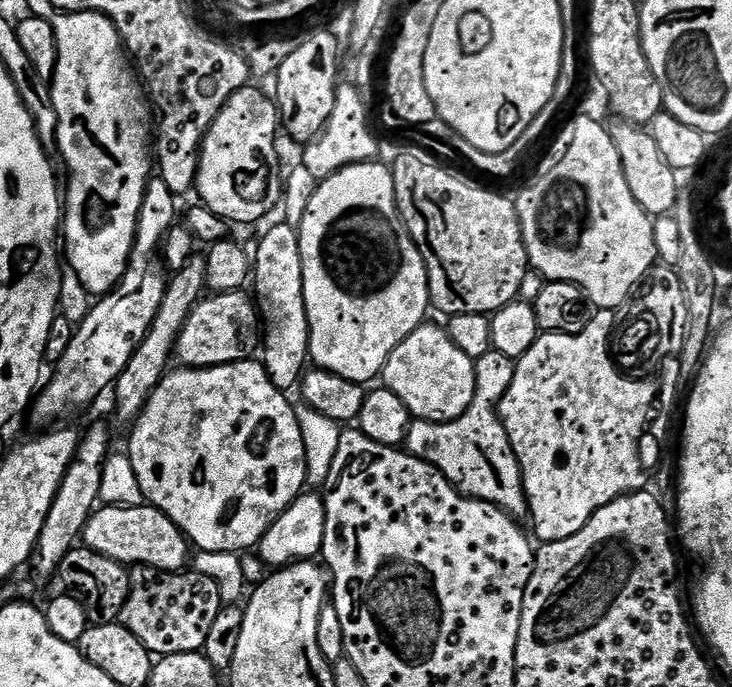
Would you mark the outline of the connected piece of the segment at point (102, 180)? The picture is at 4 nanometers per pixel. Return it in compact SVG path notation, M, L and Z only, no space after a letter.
M66 12L57 17L54 20L54 34L58 38L58 66L52 75L50 87L54 98L54 110L58 114L56 148L64 155L64 164L68 167L68 188L66 184L66 199L62 204L62 244L66 249L67 265L80 277L82 286L89 295L92 298L99 298L109 295L119 285L120 279L128 273L128 263L132 260L140 211L144 205L144 198L148 195L149 183L154 176L154 112L142 87L142 81L130 63L124 41L108 17L100 12Z

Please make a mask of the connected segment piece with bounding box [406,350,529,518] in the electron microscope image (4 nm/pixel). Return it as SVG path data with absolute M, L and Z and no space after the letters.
M493 350L482 354L482 358L478 358L474 363L476 365L476 393L471 406L458 419L447 420L444 424L436 424L433 420L413 419L408 427L406 451L411 456L416 456L435 466L465 496L498 506L513 518L527 517L529 515L528 499L524 493L524 479L520 473L520 463L510 446L510 438L502 426L498 411L500 400L506 394L506 390L510 390L510 382L514 382L516 361L511 360L506 354Z

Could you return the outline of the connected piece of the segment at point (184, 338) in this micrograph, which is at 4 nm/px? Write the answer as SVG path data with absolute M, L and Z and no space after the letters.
M243 291L222 292L201 299L196 305L186 326L182 330L180 340L176 343L175 355L180 356L180 364L190 368L213 368L219 364L233 364L257 355L262 344L262 317L251 295L244 296Z

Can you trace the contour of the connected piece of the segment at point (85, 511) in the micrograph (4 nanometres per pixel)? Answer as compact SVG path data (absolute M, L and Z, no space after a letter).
M96 424L83 435L80 449L76 452L76 459L68 468L60 492L56 495L54 506L46 518L46 526L42 526L42 534L36 543L34 553L34 565L40 576L55 577L60 570L62 558L71 548L77 547L78 541L83 537L84 528L88 525L88 519L92 517L100 498L100 487L102 486L102 472L104 464L108 461L112 436L104 424Z

